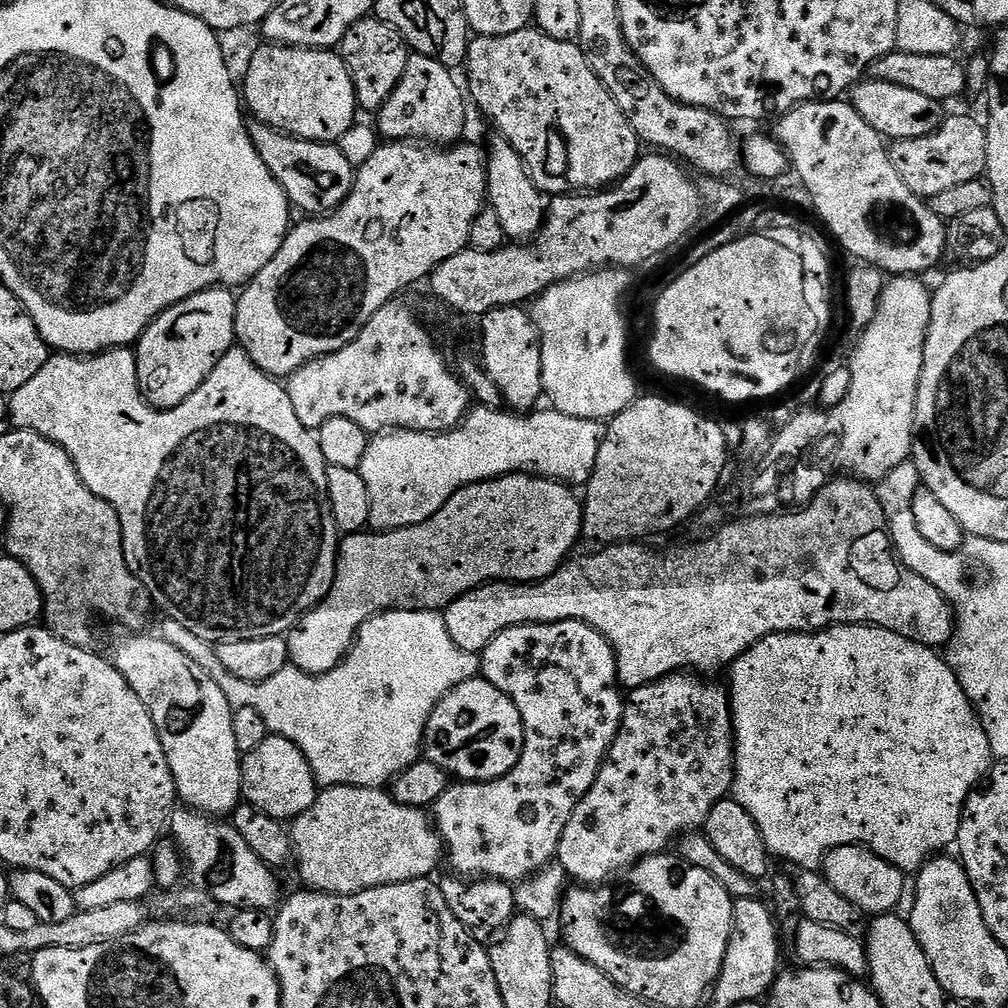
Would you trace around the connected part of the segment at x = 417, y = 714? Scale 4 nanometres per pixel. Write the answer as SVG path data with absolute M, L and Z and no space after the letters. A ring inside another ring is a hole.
M393 610L371 616L360 627L356 640L348 655L334 670L321 676L308 676L302 670L291 666L278 670L274 678L266 678L266 682L242 682L242 678L234 678L222 662L216 660L216 649L213 645L198 638L182 626L182 622L161 619L158 635L160 639L170 642L170 646L178 646L186 658L198 662L218 686L222 686L222 694L226 694L226 702L230 702L233 710L242 706L250 706L262 714L269 733L281 736L302 750L306 762L312 767L317 785L321 789L350 786L351 788L379 788L391 785L396 775L415 760L421 759L424 746L424 727L432 711L440 705L440 700L454 691L462 682L477 679L480 672L479 655L464 652L450 638L450 630L446 630L444 616L435 612L401 612Z

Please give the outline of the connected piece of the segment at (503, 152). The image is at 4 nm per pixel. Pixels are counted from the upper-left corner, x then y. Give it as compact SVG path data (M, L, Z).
M499 134L493 135L493 137L493 140L486 144L486 155L488 158L487 203L498 214L498 219L502 222L502 230L509 241L531 241L544 224L544 217L546 215L545 193L541 192L538 185L532 181L532 175L528 173L528 167L526 167L524 160L518 154L518 150L514 150L512 143L505 136Z

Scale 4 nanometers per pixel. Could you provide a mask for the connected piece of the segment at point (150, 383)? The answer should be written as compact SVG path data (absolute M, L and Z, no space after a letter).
M227 287L208 288L205 292L194 294L174 306L170 306L157 316L145 332L140 335L138 343L135 345L136 369L138 370L138 382L140 392L145 400L154 408L161 410L165 408L177 408L218 366L218 362L237 343L236 339L236 302L237 297L231 296Z

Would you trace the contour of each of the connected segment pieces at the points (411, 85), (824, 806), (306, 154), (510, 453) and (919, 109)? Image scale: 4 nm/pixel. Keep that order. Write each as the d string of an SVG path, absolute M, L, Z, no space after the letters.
M409 55L402 82L398 82L394 94L390 94L388 101L379 110L379 135L388 142L417 140L432 146L455 145L463 137L460 135L468 120L469 105L466 103L466 92L461 81L459 84L452 76L455 76L453 69L434 58Z
M837 624L815 634L810 632L775 632L772 636L762 638L754 646L750 646L750 650L743 652L730 666L731 672L730 699L732 701L732 738L736 746L736 773L732 779L730 796L731 799L738 802L738 806L742 806L742 810L746 810L746 814L750 814L750 818L754 818L764 839L764 844L773 857L781 856L782 859L797 864L795 867L800 870L816 870L823 865L826 854L830 854L830 850L847 844L858 844L870 849L874 854L878 854L886 862L890 862L899 872L916 874L937 854L943 853L955 845L960 822L964 818L964 804L968 801L968 795L975 790L976 785L988 775L988 770L994 763L994 757L990 750L990 742L986 742L986 730L982 730L982 722L976 717L976 712L972 709L972 704L966 698L966 694L962 690L958 678L953 674L947 659L939 651L929 648L926 644L921 644L918 640L911 640L885 628L874 628L870 624Z
M255 118L249 119L247 125L248 137L254 142L266 168L287 194L293 209L301 208L304 214L327 214L339 208L355 180L355 169L343 157L339 145L294 137Z
M476 406L459 426L448 432L388 430L383 434L373 435L358 469L370 494L372 509L368 515L368 524L381 532L421 524L438 514L438 510L446 506L446 502L458 489L514 472L544 476L547 480L558 480L569 486L587 485L590 474L594 474L594 462L598 462L598 450L604 441L605 425L599 420L570 418L555 410L540 411L509 414L504 410Z
M868 79L851 89L850 103L858 114L862 114L862 118L866 118L866 122L870 122L870 126L874 126L874 130L878 130L880 136L892 142L926 138L926 134L934 134L944 125L946 111L941 101L925 98L923 94L918 94L918 90L906 90L906 86Z

